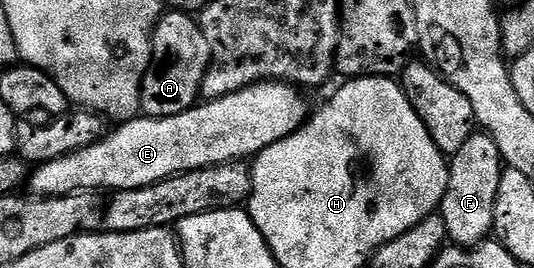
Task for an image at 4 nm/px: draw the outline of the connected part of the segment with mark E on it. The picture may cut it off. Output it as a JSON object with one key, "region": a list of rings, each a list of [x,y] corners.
{"region":[[[255,82],[234,94],[205,101],[205,106],[197,104],[178,116],[137,116],[119,123],[113,134],[105,133],[86,148],[39,163],[30,174],[31,193],[38,198],[61,198],[81,192],[141,190],[191,170],[255,159],[270,144],[278,144],[304,125],[310,109],[300,94],[287,82]]]}

